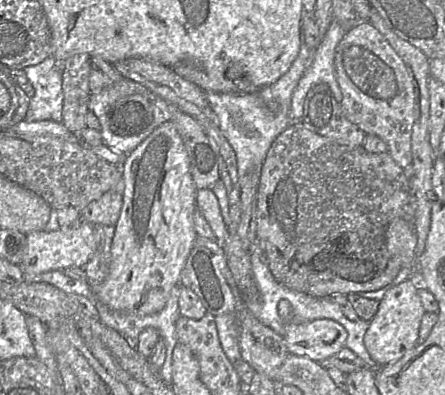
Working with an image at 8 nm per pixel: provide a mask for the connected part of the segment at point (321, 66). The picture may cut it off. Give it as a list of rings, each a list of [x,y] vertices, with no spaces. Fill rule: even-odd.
[[[332,21],[319,46],[316,49],[311,65],[298,82],[291,100],[291,115],[293,121],[301,123],[303,106],[309,90],[319,83],[327,83],[339,101],[342,100],[342,92],[336,79],[334,68],[334,56],[338,43],[346,30],[344,26]]]

